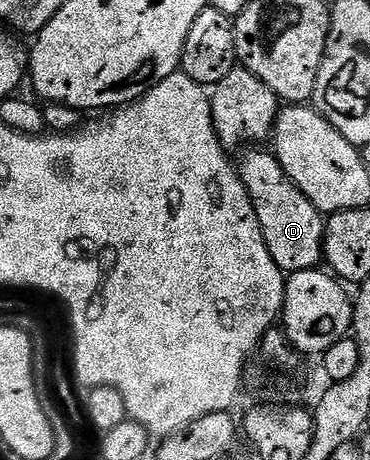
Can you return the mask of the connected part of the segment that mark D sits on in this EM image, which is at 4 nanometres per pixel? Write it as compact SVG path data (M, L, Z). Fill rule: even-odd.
M259 150L242 153L243 161L238 161L237 171L253 202L257 222L261 222L261 234L273 262L285 274L303 272L306 268L318 269L324 259L324 213L288 178L274 151L255 151Z

